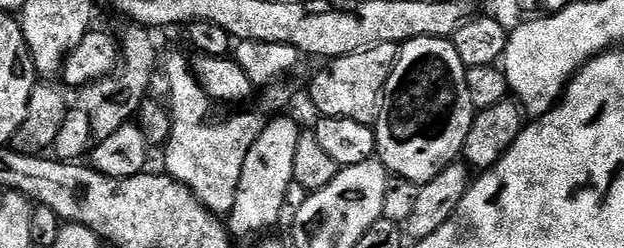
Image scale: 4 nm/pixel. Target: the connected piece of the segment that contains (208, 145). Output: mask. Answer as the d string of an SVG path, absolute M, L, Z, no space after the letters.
M179 51L173 52L167 59L167 87L171 90L171 136L165 145L166 174L190 188L215 215L230 216L237 201L245 157L249 157L253 141L261 137L264 120L258 114L231 115L214 123L211 120L213 100L200 85L192 60L187 60Z

